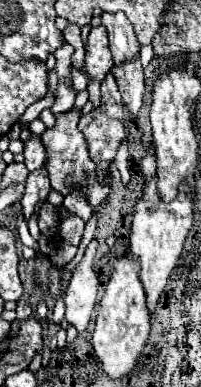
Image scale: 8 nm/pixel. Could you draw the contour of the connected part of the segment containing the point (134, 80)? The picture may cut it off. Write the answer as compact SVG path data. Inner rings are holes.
M135 55L131 61L123 61L121 65L115 65L111 73L117 81L119 93L123 95L125 107L135 115L143 105L143 91L145 91L143 67L139 61L139 55Z

